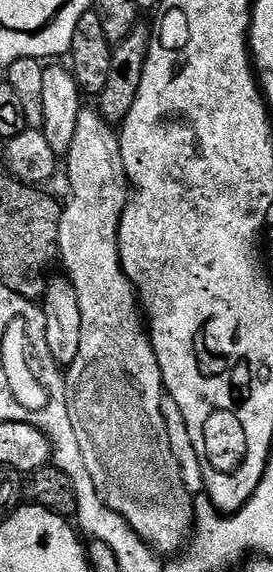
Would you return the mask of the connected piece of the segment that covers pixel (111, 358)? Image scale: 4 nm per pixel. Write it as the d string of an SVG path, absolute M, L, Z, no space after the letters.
M83 108L79 112L78 123L75 124L75 140L71 140L67 161L69 190L73 195L69 198L69 206L67 202L61 212L57 248L59 262L65 265L64 277L75 288L81 317L79 356L75 356L65 374L65 395L71 428L75 432L75 441L79 444L79 452L83 454L83 464L87 466L97 495L116 514L121 514L129 527L154 552L161 556L173 556L186 545L194 529L194 499L185 490L182 463L173 451L169 426L161 411L163 387L159 360L155 356L153 341L149 338L146 319L139 309L137 292L121 266L121 249L117 237L125 204L131 197L121 140L118 131L96 109Z

